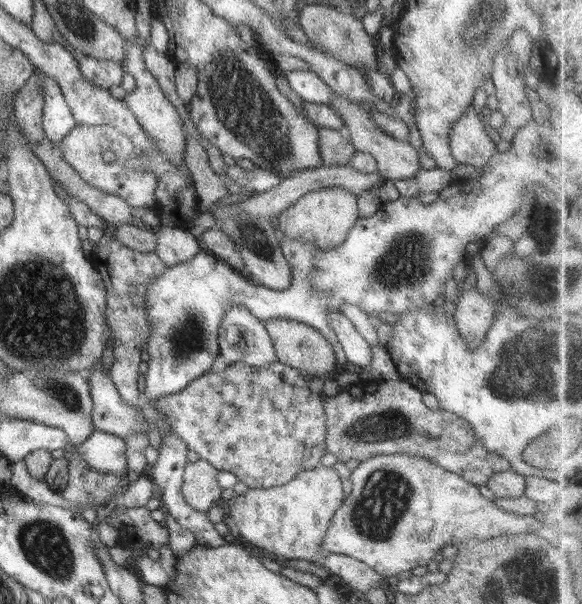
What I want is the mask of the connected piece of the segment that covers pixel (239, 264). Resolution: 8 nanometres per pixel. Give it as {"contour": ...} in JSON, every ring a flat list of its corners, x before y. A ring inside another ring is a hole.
{"contour":[[211,228,198,236,198,242,203,250,214,253,218,258,226,261,233,269,244,269,244,260,240,256,240,252,236,250,236,242,224,234,220,228]]}

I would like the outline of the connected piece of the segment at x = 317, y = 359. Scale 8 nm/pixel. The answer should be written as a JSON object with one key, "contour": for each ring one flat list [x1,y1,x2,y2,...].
{"contour":[[278,318,263,323,273,342,277,360,281,364,290,366,310,378,327,377,336,366,337,359,331,345,322,334,318,333,318,330,302,324,302,322]]}

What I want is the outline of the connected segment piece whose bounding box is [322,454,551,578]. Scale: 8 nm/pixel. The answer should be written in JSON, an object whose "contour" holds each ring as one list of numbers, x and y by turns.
{"contour":[[390,454,360,463,350,477,350,495,331,518,322,539,322,550,356,558,387,578,417,566,431,565,436,552,448,545,459,547,468,538,493,539,506,533,524,534,538,530,540,526,551,526,548,515,520,516,500,509,478,491,479,486,429,461,412,454]]}

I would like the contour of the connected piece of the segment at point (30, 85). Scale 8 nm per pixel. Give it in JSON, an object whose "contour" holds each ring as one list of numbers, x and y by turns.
{"contour":[[32,74,28,82,13,96,13,108,13,120,22,134,32,142,46,139,42,127,44,98,38,74]]}

